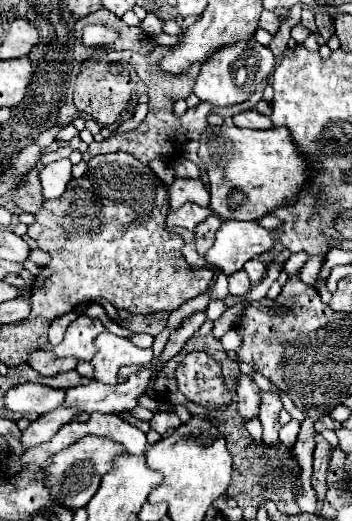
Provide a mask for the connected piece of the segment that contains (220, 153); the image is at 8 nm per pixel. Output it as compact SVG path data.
M208 127L200 135L198 157L210 173L210 209L220 219L258 219L274 207L292 203L296 191L308 181L306 161L292 145L286 127L266 131L240 127Z

